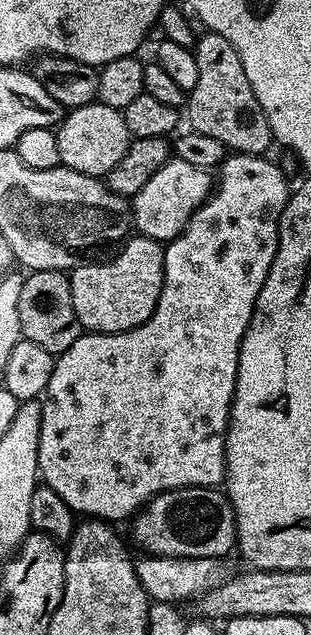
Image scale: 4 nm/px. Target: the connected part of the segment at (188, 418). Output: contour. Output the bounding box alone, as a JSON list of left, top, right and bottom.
[39,154,291,522]

